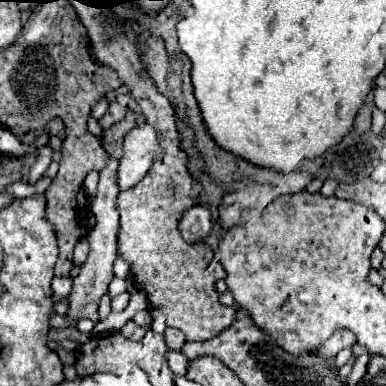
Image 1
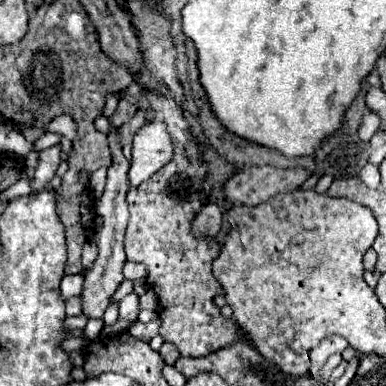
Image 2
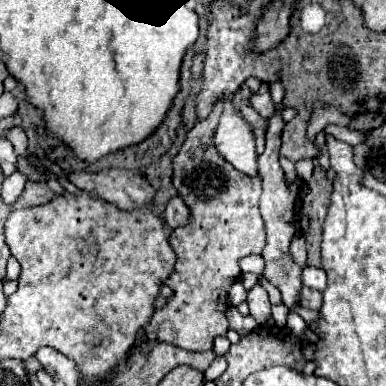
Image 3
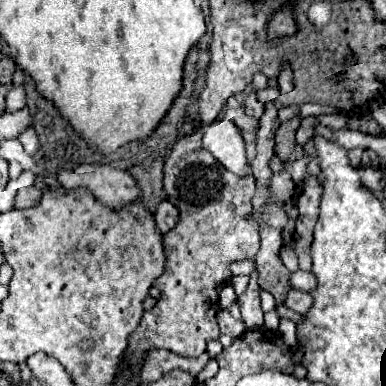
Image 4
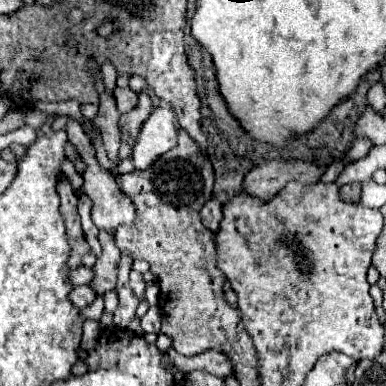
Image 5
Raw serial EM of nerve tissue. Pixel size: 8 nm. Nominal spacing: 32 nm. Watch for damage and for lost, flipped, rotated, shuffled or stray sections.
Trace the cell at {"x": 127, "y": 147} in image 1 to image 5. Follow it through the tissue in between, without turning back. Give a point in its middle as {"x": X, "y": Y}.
{"x": 160, "y": 135}

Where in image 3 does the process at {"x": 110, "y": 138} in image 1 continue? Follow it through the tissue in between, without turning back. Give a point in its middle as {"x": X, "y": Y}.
{"x": 259, "y": 124}

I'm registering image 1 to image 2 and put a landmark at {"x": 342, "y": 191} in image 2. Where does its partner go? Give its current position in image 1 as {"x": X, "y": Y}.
{"x": 350, "y": 190}

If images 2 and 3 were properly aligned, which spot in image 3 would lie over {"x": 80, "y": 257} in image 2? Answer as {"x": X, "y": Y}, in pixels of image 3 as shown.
{"x": 308, "y": 250}

